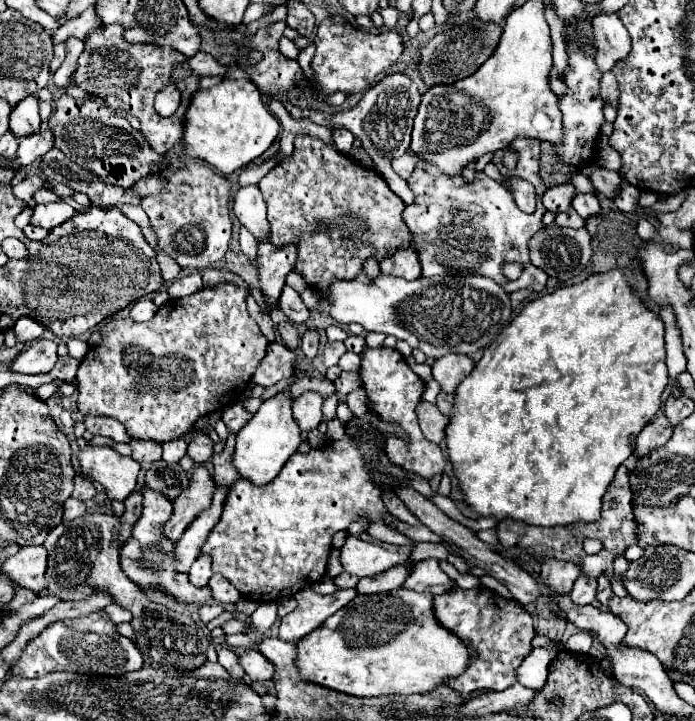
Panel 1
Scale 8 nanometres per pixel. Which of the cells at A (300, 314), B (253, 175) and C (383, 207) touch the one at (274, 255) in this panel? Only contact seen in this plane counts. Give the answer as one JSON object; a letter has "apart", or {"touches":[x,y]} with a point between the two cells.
{"A":{"touches":[280,293]},"B":"apart","C":{"touches":[285,246]}}

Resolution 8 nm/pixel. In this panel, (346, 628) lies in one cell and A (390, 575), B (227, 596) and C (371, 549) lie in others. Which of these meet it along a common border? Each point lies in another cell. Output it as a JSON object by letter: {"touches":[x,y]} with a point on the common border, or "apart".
{"A":{"touches":[379,592]},"B":"apart","C":"apart"}

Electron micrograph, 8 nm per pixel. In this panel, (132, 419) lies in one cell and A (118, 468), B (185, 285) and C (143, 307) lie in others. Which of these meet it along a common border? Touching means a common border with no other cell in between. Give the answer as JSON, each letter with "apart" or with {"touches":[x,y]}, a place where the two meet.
{"A":"apart","B":{"touches":[189,294]},"C":{"touches":[145,320]}}

